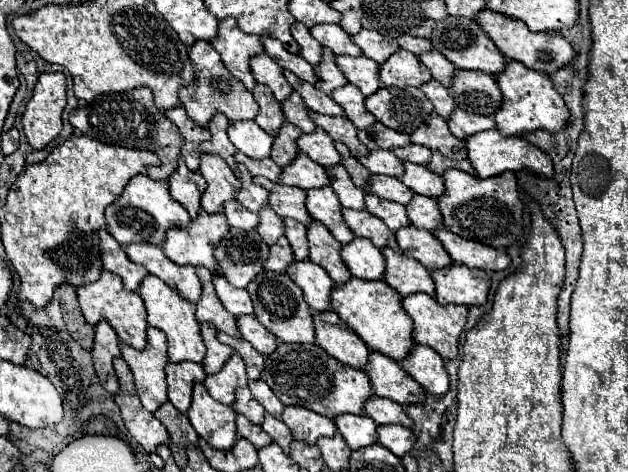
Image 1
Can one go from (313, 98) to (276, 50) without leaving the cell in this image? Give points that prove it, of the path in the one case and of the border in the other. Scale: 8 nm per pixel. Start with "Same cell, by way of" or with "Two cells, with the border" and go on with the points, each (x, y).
Two cells, with the border (283, 69), (293, 72), (294, 74), (296, 74), (296, 76), (298, 76), (300, 80), (304, 80), (304, 82), (309, 82), (310, 84), (316, 85)

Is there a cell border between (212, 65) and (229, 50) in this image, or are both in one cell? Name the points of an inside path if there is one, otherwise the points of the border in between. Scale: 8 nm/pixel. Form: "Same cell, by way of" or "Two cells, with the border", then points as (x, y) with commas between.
Two cells, with the border (212, 43), (214, 50), (220, 55), (224, 66), (251, 91)

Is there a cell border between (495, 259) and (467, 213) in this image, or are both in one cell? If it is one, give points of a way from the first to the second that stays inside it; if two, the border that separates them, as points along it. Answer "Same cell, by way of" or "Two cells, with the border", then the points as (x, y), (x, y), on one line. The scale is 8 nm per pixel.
Two cells, with the border (443, 227), (446, 227), (450, 232), (454, 232), (458, 236), (462, 236), (462, 238), (487, 244), (489, 247), (496, 248), (496, 250), (506, 251)

